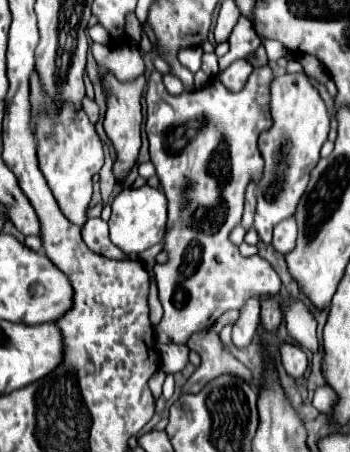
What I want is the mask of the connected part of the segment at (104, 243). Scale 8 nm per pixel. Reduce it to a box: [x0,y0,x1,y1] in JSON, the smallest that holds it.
[81,218,127,260]

